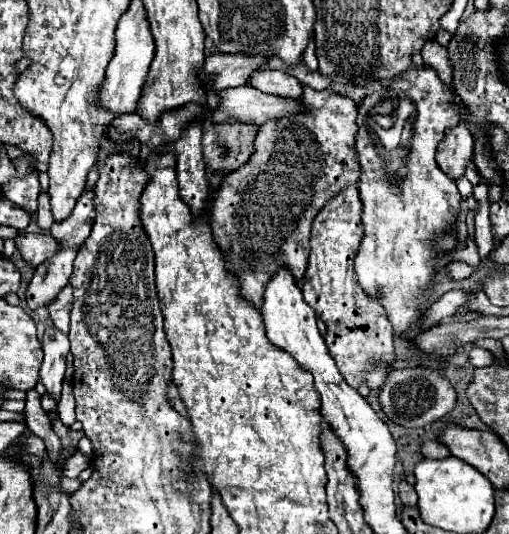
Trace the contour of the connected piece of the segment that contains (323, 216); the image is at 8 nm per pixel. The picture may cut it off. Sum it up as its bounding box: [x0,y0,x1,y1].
[302,187,394,395]

